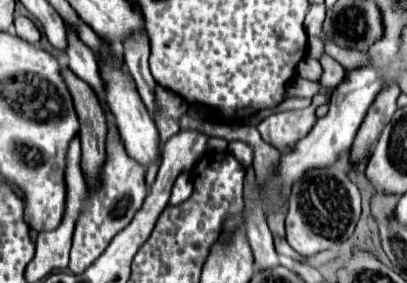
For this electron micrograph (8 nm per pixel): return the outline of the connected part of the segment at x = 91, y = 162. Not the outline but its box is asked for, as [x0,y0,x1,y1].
[60,67,106,183]

